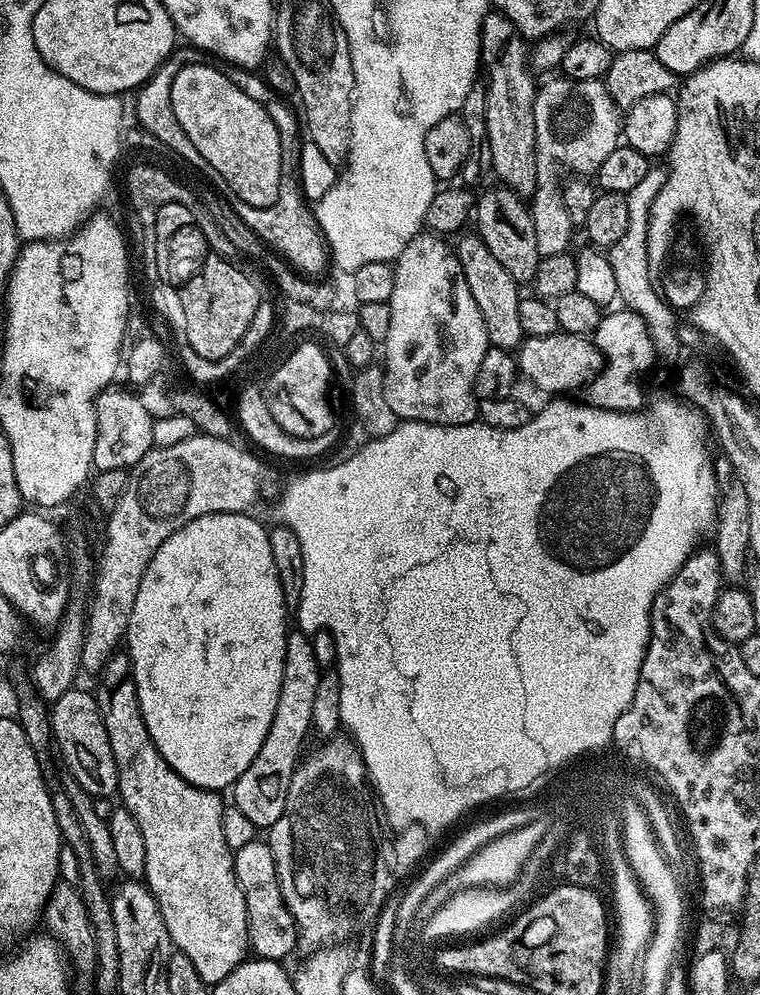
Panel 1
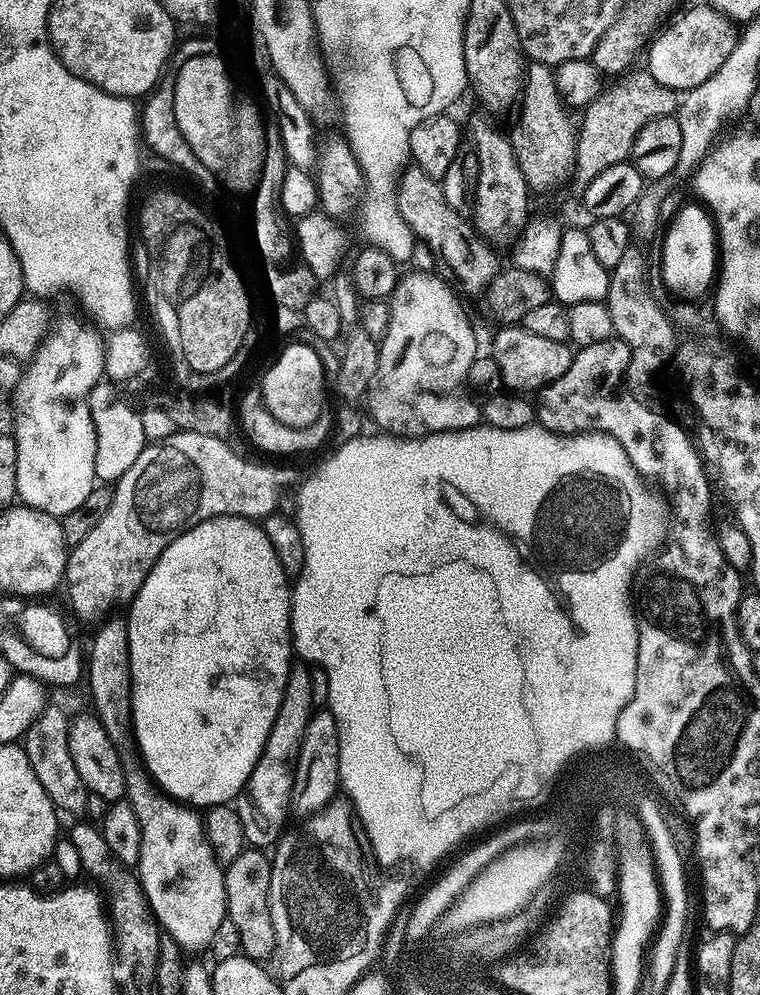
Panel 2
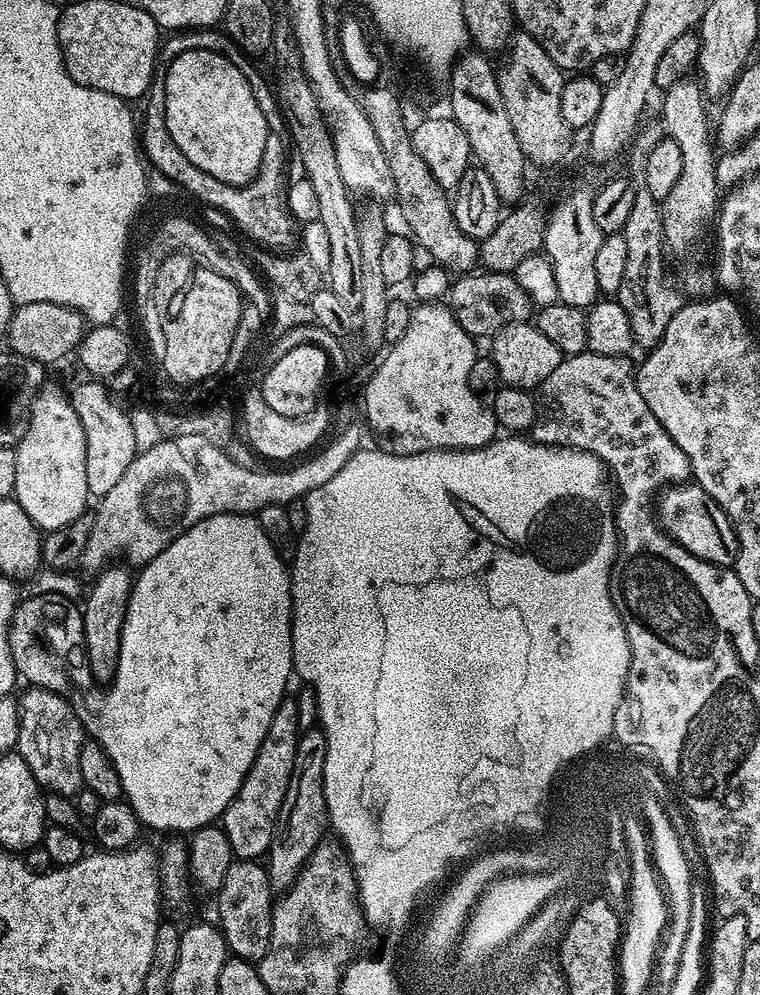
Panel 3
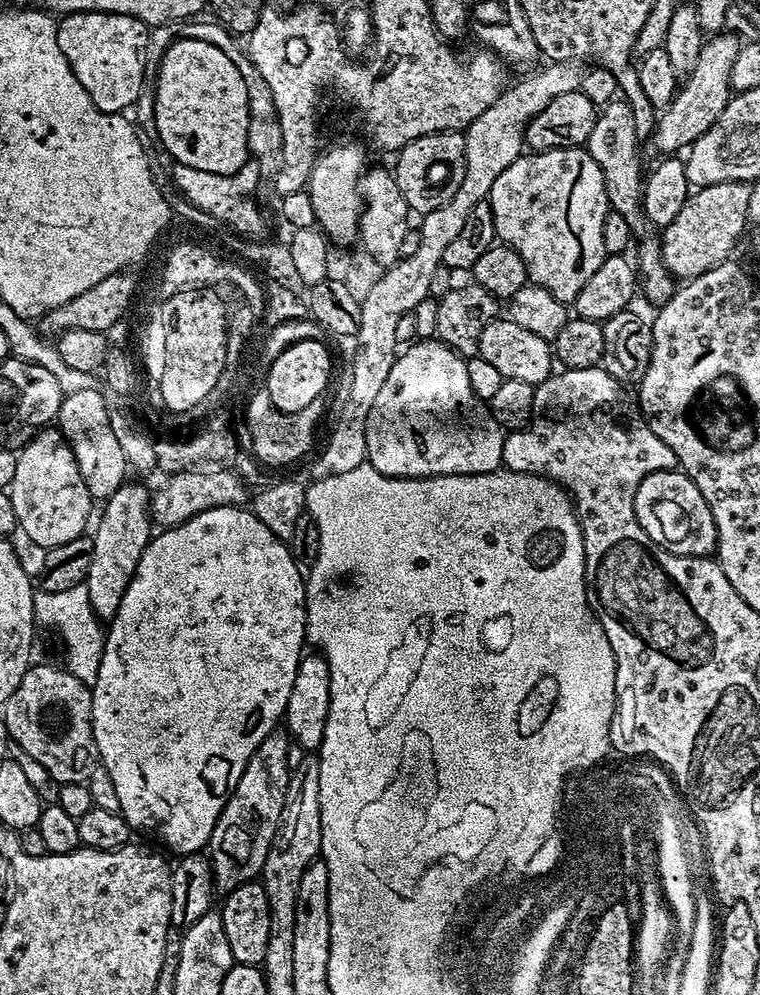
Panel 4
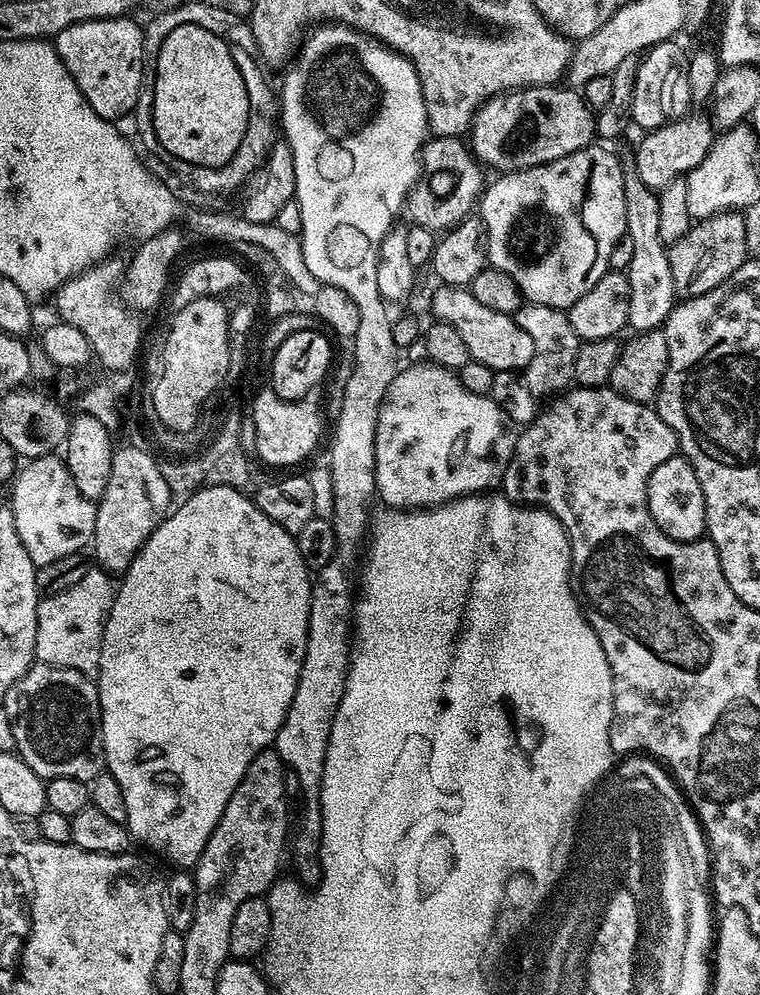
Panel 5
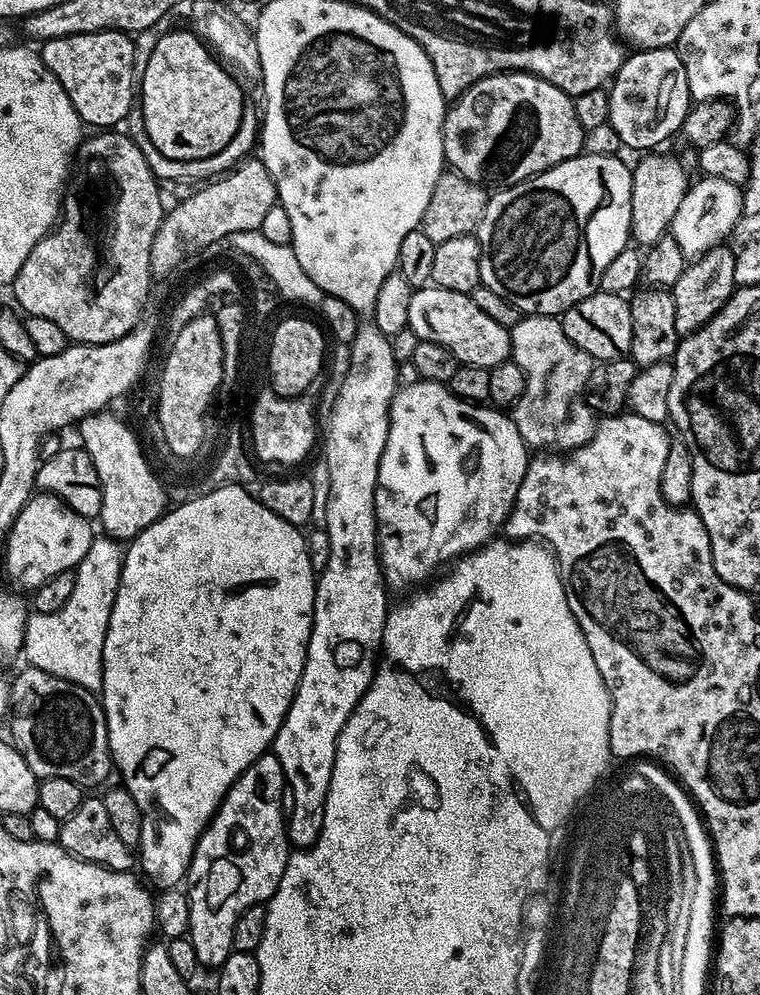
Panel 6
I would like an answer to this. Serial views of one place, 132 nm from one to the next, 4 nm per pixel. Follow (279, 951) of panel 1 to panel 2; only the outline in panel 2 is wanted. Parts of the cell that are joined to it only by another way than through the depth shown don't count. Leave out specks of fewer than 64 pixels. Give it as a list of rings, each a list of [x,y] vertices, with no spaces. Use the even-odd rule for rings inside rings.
[[[255,846],[245,847],[234,862],[224,868],[224,885],[226,886],[226,902],[228,903],[227,919],[230,928],[236,931],[240,939],[239,951],[249,960],[268,962],[276,954],[276,934],[274,922],[270,922],[270,874],[272,862],[267,851]]]

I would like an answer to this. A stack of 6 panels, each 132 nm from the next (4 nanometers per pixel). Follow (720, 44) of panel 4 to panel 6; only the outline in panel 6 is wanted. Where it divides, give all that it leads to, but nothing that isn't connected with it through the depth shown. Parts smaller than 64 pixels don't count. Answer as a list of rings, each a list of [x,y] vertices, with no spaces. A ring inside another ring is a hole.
[[[644,154],[632,168],[632,197],[630,198],[631,239],[637,245],[647,246],[658,242],[658,238],[669,235],[674,214],[690,187],[690,172],[676,156]]]

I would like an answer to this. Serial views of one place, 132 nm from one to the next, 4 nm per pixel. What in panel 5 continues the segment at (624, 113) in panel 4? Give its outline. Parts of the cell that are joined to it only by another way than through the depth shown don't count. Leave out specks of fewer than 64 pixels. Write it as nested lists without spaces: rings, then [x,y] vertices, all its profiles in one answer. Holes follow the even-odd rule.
[[[635,171],[624,173],[626,194],[626,226],[624,231],[634,245],[634,258],[630,258],[628,281],[630,282],[630,314],[628,328],[633,333],[654,332],[663,329],[666,318],[678,303],[674,290],[674,278],[670,274],[668,248],[662,242],[658,227],[658,195],[647,188]]]

